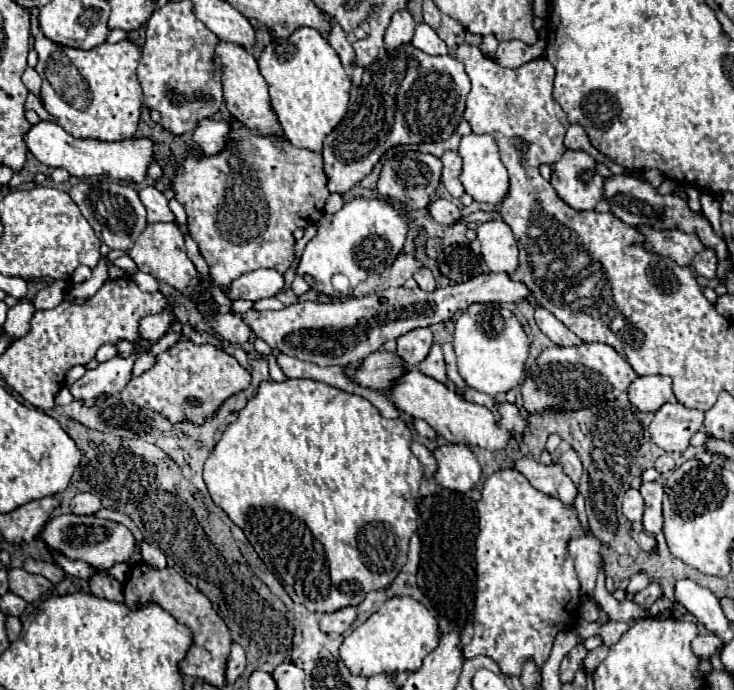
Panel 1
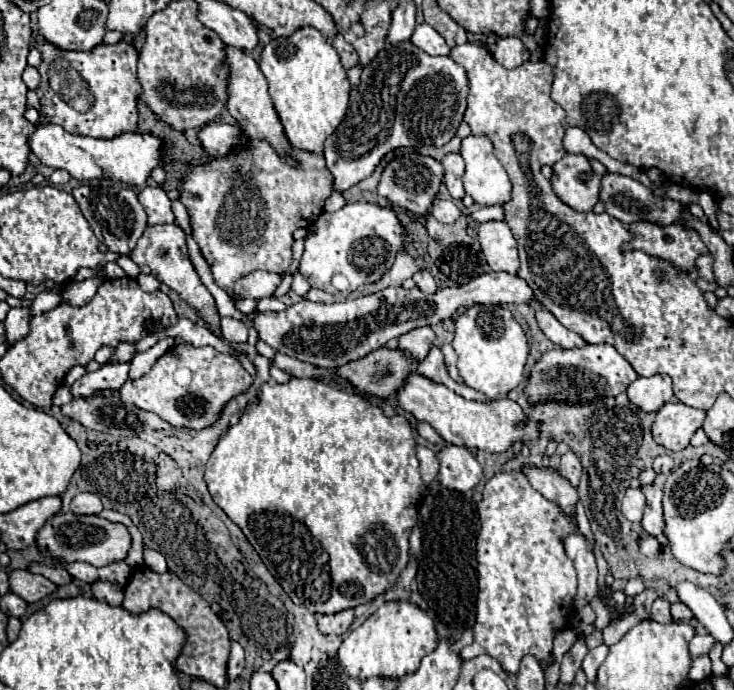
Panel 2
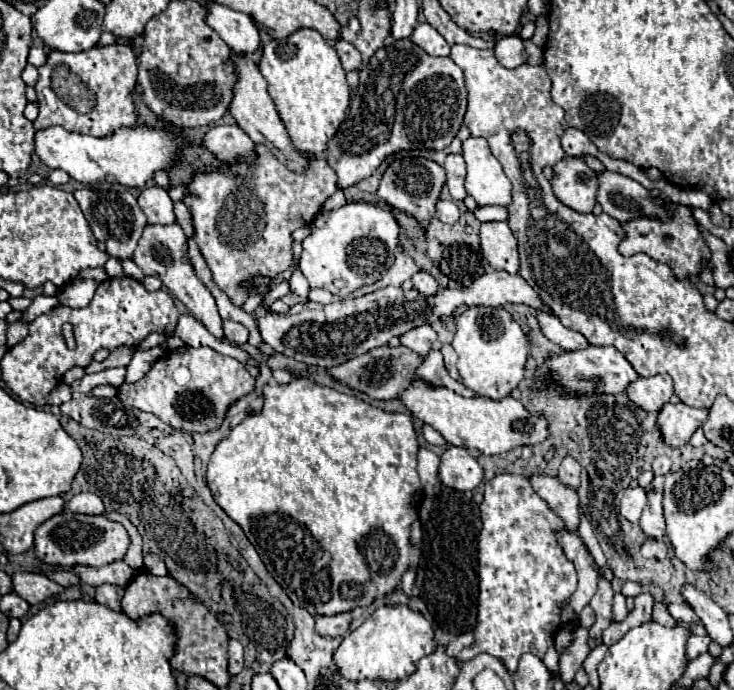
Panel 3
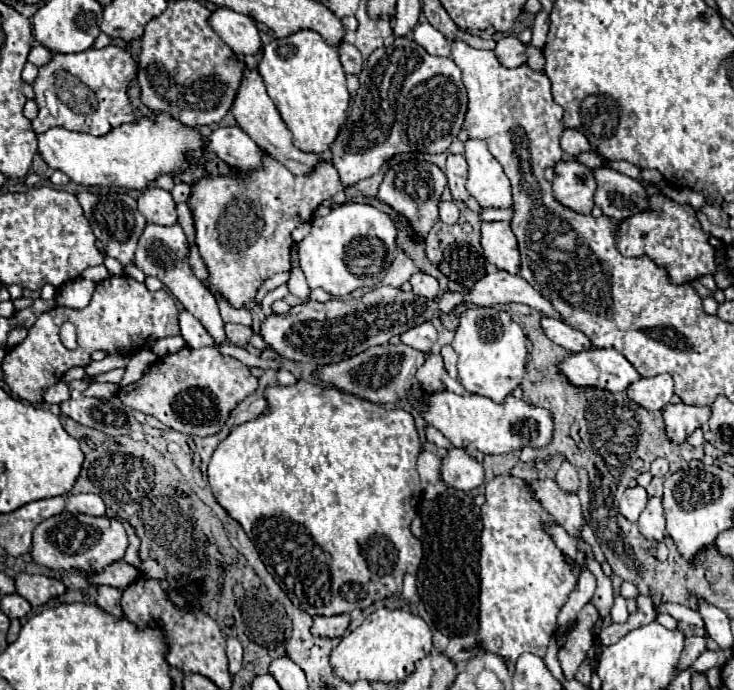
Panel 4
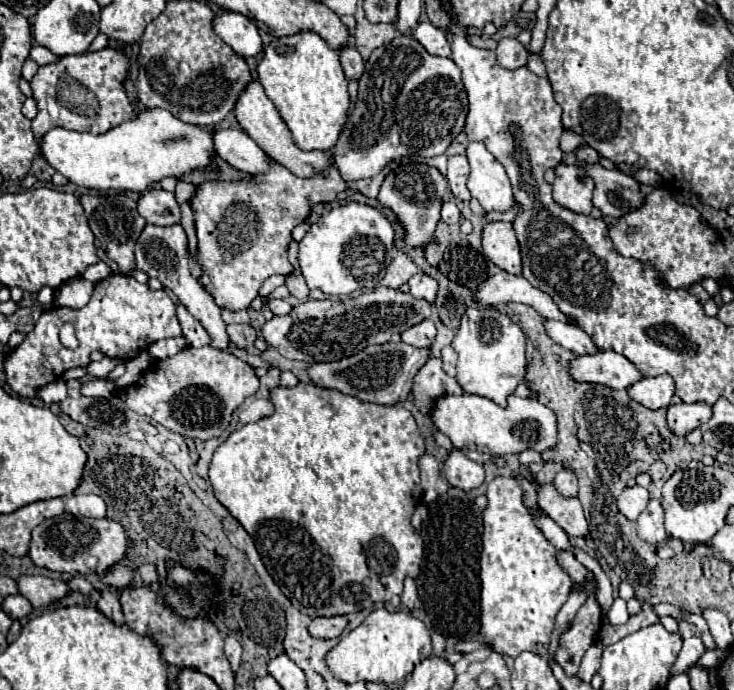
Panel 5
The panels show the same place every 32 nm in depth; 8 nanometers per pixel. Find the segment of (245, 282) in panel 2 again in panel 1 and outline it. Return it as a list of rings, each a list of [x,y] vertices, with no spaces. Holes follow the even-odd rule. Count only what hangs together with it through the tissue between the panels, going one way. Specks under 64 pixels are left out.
[[[254,270],[250,274],[244,274],[232,282],[230,288],[222,288],[230,300],[260,300],[270,298],[280,292],[284,286],[284,276],[276,270]]]

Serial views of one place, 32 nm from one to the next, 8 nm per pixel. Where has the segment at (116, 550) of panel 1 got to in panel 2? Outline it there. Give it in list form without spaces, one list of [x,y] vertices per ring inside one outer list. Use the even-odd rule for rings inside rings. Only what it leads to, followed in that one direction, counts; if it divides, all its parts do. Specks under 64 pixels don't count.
[[[72,512],[52,516],[36,534],[36,544],[40,554],[48,554],[52,560],[70,564],[70,562],[86,562],[92,566],[108,566],[112,562],[120,562],[126,558],[132,538],[122,524],[104,520],[100,516],[78,516]]]

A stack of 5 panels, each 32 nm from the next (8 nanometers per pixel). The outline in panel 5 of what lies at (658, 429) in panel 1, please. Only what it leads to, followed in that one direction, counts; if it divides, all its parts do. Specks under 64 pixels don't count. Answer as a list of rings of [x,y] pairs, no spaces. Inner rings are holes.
[[[706,402],[668,406],[668,426],[676,436],[686,436],[690,430],[702,426],[712,416],[712,406]]]

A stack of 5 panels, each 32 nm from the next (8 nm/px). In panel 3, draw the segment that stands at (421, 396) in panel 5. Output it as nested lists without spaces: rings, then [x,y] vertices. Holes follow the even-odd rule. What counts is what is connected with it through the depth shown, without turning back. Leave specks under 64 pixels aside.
[[[432,350],[424,358],[422,366],[416,370],[416,378],[422,378],[426,384],[432,384],[432,386],[444,386],[448,390],[454,390],[460,396],[474,396],[474,392],[470,392],[462,382],[456,382],[450,378],[448,370],[444,368],[442,354],[438,350]]]

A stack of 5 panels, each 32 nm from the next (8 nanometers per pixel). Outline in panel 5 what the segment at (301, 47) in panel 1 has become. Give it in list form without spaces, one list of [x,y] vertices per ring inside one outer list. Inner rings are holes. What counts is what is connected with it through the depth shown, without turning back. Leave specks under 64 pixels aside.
[[[300,32],[272,40],[256,66],[256,76],[300,150],[330,150],[336,144],[350,106],[348,82],[338,52],[316,32]]]

